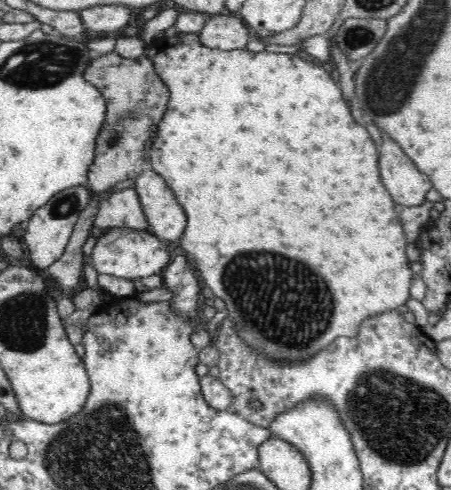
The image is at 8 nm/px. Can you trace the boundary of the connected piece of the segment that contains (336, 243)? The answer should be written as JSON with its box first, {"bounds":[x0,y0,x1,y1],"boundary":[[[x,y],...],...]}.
{"bounds":[145,31,413,357],"boundary":[[[180,31],[170,38],[156,38],[147,45],[145,55],[150,59],[155,75],[168,88],[166,111],[158,121],[159,128],[151,140],[149,162],[153,170],[166,180],[187,217],[176,249],[192,255],[204,283],[215,297],[225,301],[230,317],[238,317],[242,338],[250,346],[254,341],[254,345],[266,345],[270,353],[282,353],[282,357],[310,357],[310,349],[326,349],[326,341],[334,341],[340,334],[353,336],[357,323],[368,317],[362,317],[362,313],[378,314],[382,310],[400,309],[406,305],[413,279],[405,250],[408,239],[394,210],[395,201],[384,187],[382,178],[378,177],[379,151],[374,140],[352,117],[328,67],[306,62],[296,52],[273,53],[265,48],[257,53],[248,52],[246,48],[221,50],[206,46],[200,40],[200,32],[189,31]]]}

